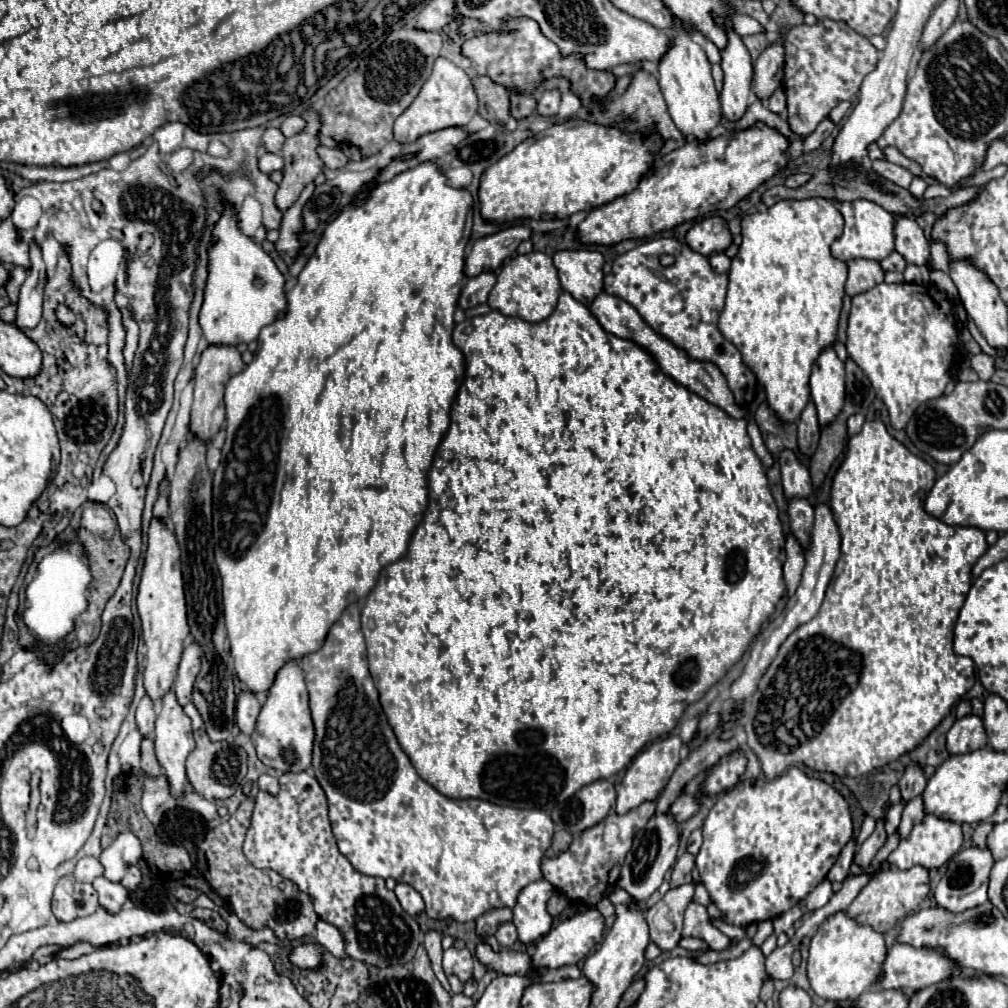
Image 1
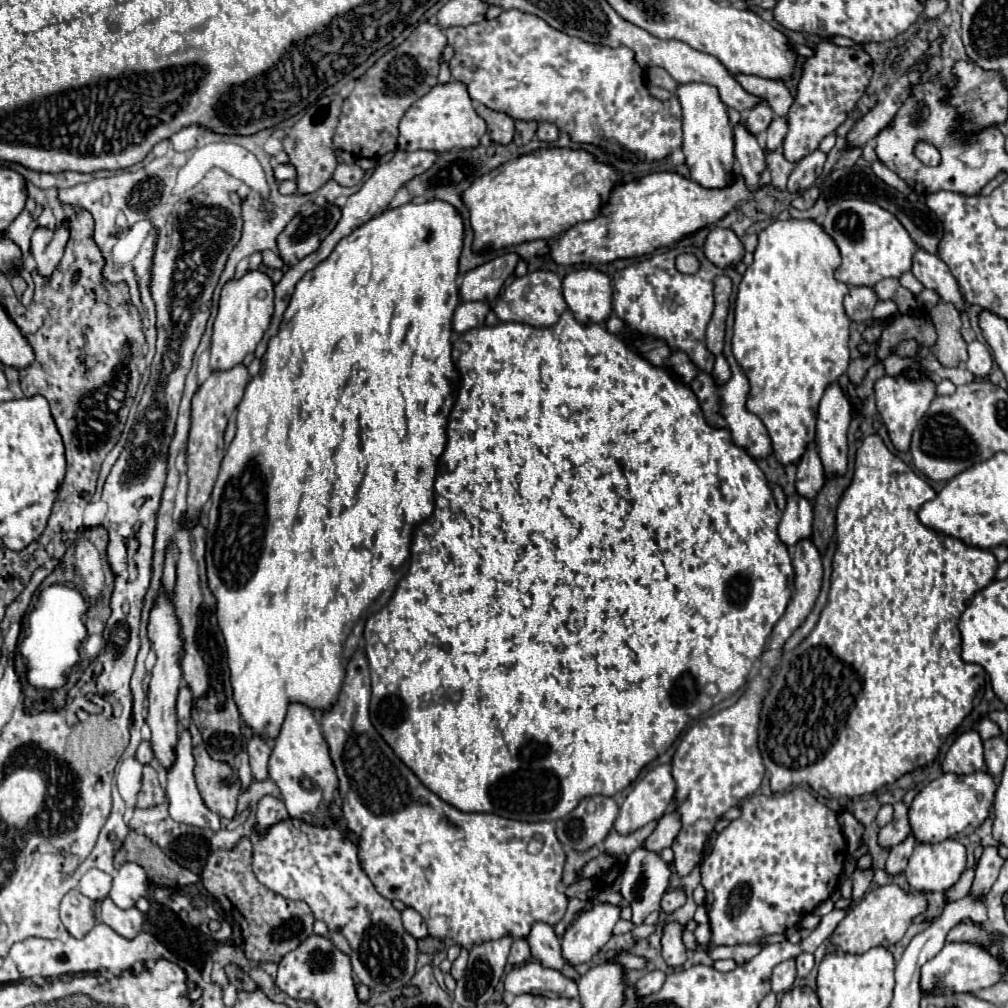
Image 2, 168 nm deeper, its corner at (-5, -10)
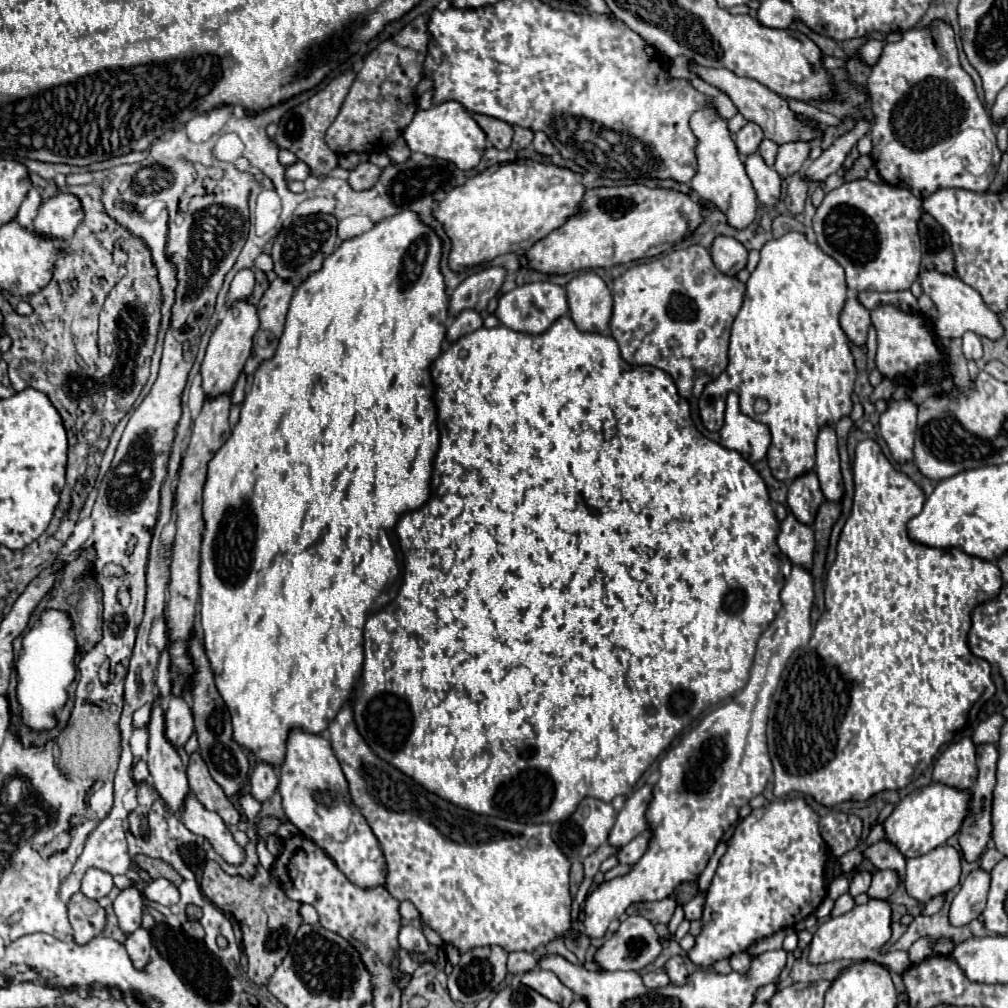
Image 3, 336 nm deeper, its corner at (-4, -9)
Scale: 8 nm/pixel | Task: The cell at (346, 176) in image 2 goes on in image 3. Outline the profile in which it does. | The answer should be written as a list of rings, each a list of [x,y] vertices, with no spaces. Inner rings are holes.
[[[366,161],[362,165],[358,165],[358,169],[354,169],[354,173],[348,175],[348,183],[354,191],[366,191],[366,189],[372,189],[374,183],[380,179],[382,175],[382,169],[376,167],[374,163]]]

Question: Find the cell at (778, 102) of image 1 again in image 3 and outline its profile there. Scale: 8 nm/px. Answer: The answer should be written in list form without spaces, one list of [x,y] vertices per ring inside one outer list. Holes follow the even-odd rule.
[[[764,139],[764,141],[760,143],[760,147],[758,147],[758,153],[760,153],[760,157],[764,159],[764,163],[766,163],[768,167],[774,165],[776,151],[778,151],[778,145],[776,145],[774,141],[770,141],[770,139]]]

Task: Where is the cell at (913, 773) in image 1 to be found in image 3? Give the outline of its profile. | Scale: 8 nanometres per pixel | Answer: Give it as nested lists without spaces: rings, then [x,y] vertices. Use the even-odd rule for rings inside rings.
[[[878,841],[870,849],[866,849],[866,857],[874,863],[876,869],[890,869],[898,875],[898,881],[904,879],[906,861],[898,853],[898,849],[894,849],[894,845],[890,845],[888,841]]]

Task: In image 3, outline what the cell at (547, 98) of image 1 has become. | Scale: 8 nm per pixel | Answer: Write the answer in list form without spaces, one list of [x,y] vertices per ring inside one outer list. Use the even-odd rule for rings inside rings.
[[[536,133],[532,145],[534,145],[536,153],[540,153],[540,155],[544,155],[544,157],[552,157],[552,155],[556,153],[554,145],[550,145],[550,139],[548,139],[544,133]]]

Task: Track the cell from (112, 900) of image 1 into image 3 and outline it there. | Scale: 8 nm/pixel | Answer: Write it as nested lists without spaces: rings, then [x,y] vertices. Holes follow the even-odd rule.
[[[136,929],[124,943],[134,967],[138,971],[144,971],[144,967],[150,963],[150,955],[152,955],[152,939],[150,933],[146,929]]]

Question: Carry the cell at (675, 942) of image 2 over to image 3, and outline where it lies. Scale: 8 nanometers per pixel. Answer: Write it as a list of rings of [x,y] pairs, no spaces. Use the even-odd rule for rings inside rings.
[[[672,957],[668,963],[666,963],[666,973],[670,977],[670,981],[674,985],[684,985],[688,983],[688,971],[684,969],[684,961],[682,957]]]

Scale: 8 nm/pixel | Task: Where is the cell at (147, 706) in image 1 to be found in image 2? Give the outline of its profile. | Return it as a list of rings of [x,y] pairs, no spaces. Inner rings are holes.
[[[143,740],[143,742],[139,744],[135,758],[137,758],[141,764],[149,764],[149,762],[151,762],[151,758],[153,758],[153,750],[151,750],[151,742],[149,742],[149,740]]]

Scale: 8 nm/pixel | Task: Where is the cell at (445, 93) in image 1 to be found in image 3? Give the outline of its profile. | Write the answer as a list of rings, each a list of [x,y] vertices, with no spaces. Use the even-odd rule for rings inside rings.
[[[446,101],[442,105],[434,105],[428,111],[418,111],[412,123],[404,129],[404,139],[410,151],[450,161],[462,171],[474,169],[486,149],[486,135],[482,133],[482,129],[478,129],[478,123],[466,113],[466,109],[462,109],[462,105],[458,105],[456,101]]]

